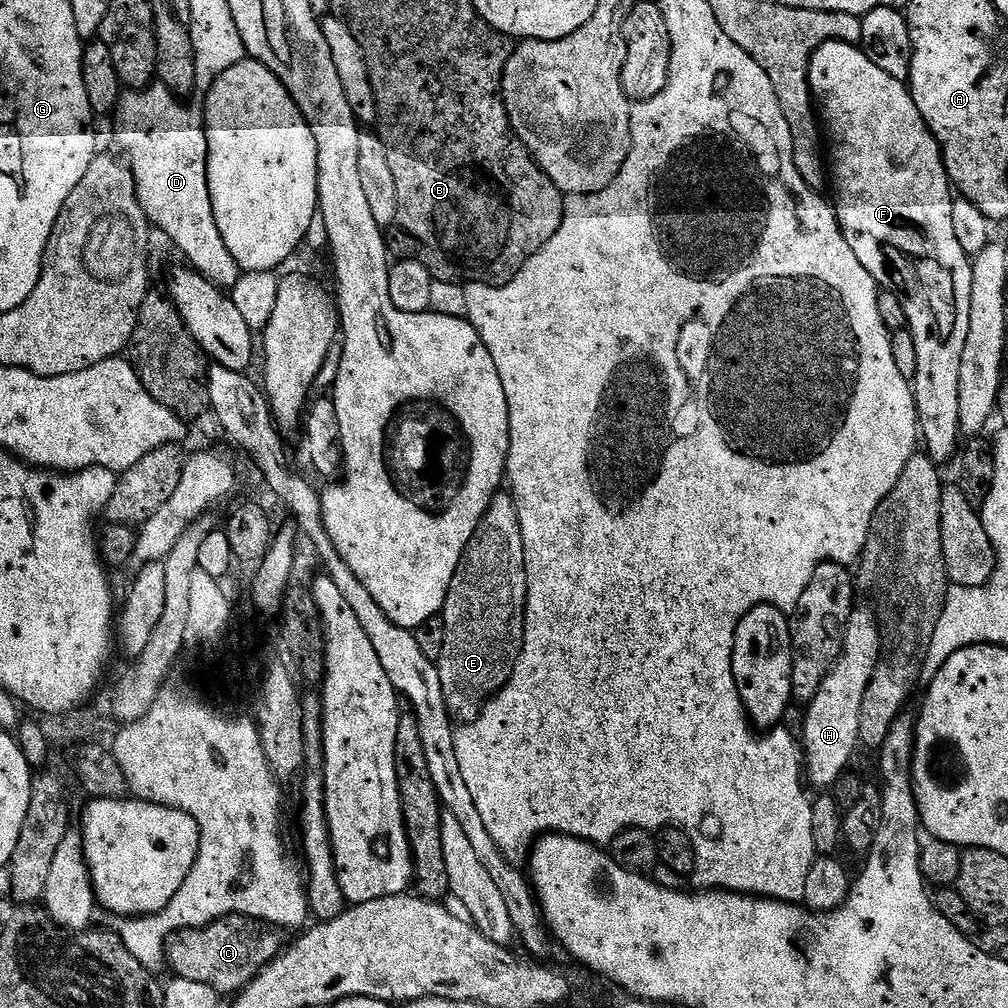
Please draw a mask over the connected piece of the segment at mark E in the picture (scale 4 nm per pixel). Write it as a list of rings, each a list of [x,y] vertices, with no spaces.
[[[501,490],[490,502],[482,522],[478,522],[478,530],[470,538],[462,558],[458,562],[458,570],[450,582],[450,590],[446,594],[444,603],[443,617],[446,626],[446,638],[442,642],[442,654],[435,660],[435,666],[442,682],[442,694],[448,707],[448,711],[456,722],[467,722],[475,719],[480,714],[481,708],[496,695],[500,689],[506,686],[508,679],[512,677],[512,671],[516,668],[516,663],[520,657],[520,652],[524,648],[524,607],[528,601],[528,579],[526,578],[526,562],[524,561],[524,547],[522,546],[522,526],[518,522],[518,510],[516,503],[513,502],[511,495],[507,491]]]

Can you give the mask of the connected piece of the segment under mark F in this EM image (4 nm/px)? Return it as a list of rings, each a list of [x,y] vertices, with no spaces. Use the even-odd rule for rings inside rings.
[[[841,40],[819,44],[808,67],[808,81],[827,143],[829,140],[836,147],[830,152],[830,180],[836,183],[836,218],[850,250],[854,250],[854,258],[862,262],[881,289],[895,292],[906,310],[907,328],[914,334],[914,346],[918,349],[918,370],[910,382],[916,399],[918,436],[923,447],[928,447],[926,455],[938,466],[944,466],[952,455],[952,459],[957,455],[962,444],[958,377],[966,334],[970,334],[972,289],[972,260],[958,246],[954,235],[954,192],[944,169],[944,153],[922,118],[909,85],[874,66],[863,48]]]

